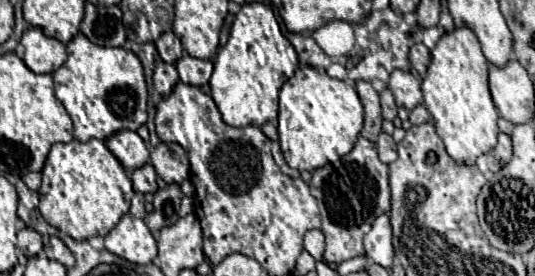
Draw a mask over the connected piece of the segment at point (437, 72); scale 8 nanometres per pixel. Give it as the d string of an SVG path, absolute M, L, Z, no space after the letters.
M456 27L440 37L440 41L430 51L430 55L432 55L432 59L430 59L426 77L422 79L424 105L436 123L436 131L438 131L440 139L444 141L448 155L460 163L474 163L474 159L478 155L494 149L496 137L498 137L498 125L496 125L498 111L496 111L490 91L488 91L488 61L482 55L480 41L470 27Z

